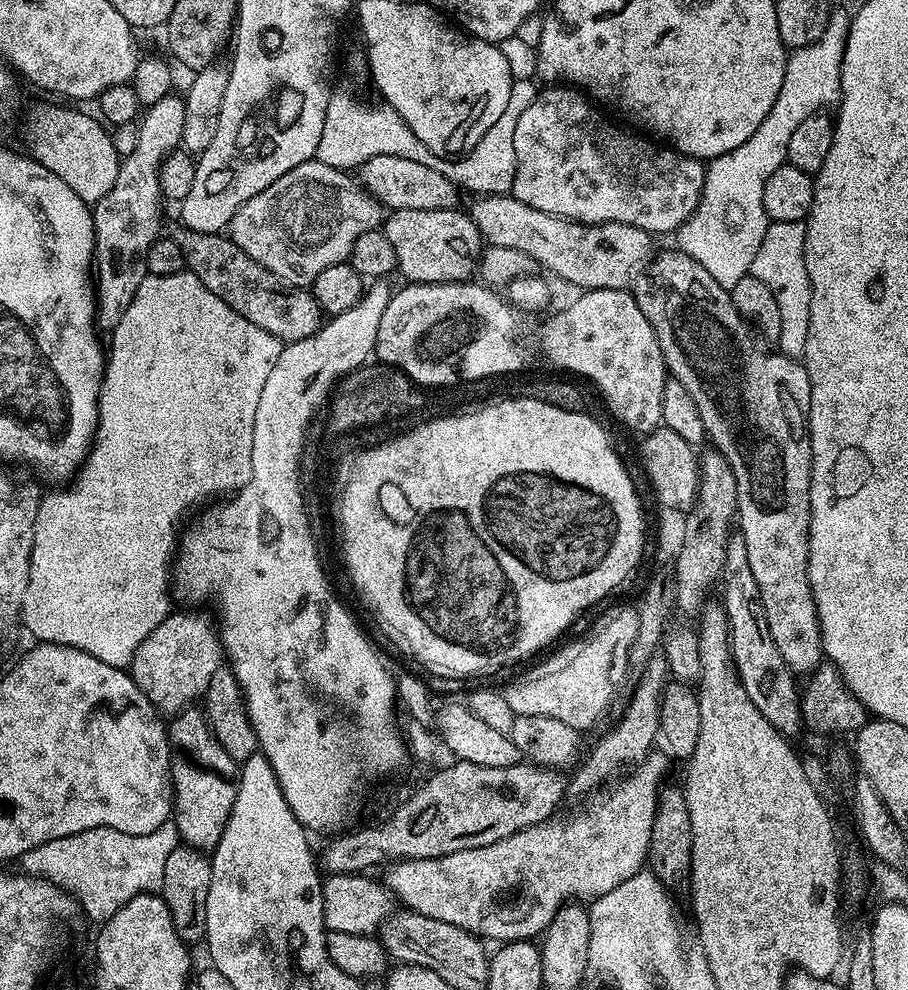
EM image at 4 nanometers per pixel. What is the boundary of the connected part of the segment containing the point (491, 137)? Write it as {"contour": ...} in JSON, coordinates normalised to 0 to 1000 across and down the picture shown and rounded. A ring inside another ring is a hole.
{"contour":[[[565,80],[562,91],[562,103],[557,103],[557,111],[553,111],[548,123],[531,135],[531,139],[517,154],[510,158],[498,160],[485,160],[479,163],[479,170],[491,180],[496,180],[502,189],[512,195],[528,196],[531,198],[554,198],[563,195],[566,184],[566,172],[568,171],[568,161],[566,160],[566,127],[570,127],[570,119],[575,119],[575,111],[588,103],[593,89],[585,80]]]}

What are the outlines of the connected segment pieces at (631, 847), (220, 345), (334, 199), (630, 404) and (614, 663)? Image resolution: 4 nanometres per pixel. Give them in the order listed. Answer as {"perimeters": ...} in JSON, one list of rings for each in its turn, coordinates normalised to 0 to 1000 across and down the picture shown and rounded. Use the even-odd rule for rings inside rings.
{"perimeters":[[[[715,763],[714,767],[693,783],[697,783],[693,788],[684,787],[682,789],[682,791],[684,790],[683,796],[667,801],[662,808],[656,808],[653,812],[645,813],[640,820],[632,821],[627,828],[608,826],[598,832],[586,833],[581,837],[576,837],[574,840],[567,841],[564,845],[559,845],[555,849],[544,851],[543,854],[531,857],[507,859],[503,862],[493,863],[490,866],[465,867],[464,869],[437,869],[426,874],[425,879],[427,879],[427,882],[421,885],[422,892],[439,912],[441,909],[445,912],[442,914],[446,918],[465,923],[469,927],[482,927],[482,931],[496,931],[509,939],[519,941],[522,945],[532,947],[534,951],[551,949],[546,952],[563,952],[566,949],[586,949],[587,947],[598,946],[599,941],[606,935],[606,931],[610,931],[610,925],[615,923],[615,919],[620,917],[622,913],[633,909],[651,911],[656,906],[667,903],[672,899],[676,899],[676,895],[685,895],[685,891],[689,891],[689,887],[698,887],[698,883],[703,883],[713,874],[716,842],[720,838],[722,811],[727,805],[729,795],[729,789],[727,787],[730,786],[731,779],[736,776],[735,770],[737,771],[730,763],[728,763],[729,765],[722,763]]],[[[206,273],[182,279],[160,279],[156,289],[152,289],[152,297],[148,297],[148,305],[139,309],[139,317],[134,317],[130,329],[122,332],[121,339],[123,353],[118,353],[115,381],[110,384],[110,413],[101,452],[78,488],[67,492],[70,493],[67,497],[50,496],[44,502],[37,531],[33,588],[29,588],[29,604],[24,604],[22,625],[24,634],[36,642],[36,647],[85,655],[121,673],[140,676],[152,653],[156,653],[156,648],[161,648],[167,637],[187,621],[185,594],[187,598],[192,563],[200,537],[198,524],[210,513],[219,514],[235,503],[265,497],[275,487],[280,475],[280,418],[284,418],[284,402],[289,402],[289,390],[293,390],[293,381],[297,374],[302,374],[302,366],[306,366],[311,345],[302,337],[289,333],[289,329],[280,329],[280,325],[267,321],[267,317],[253,313],[240,297],[231,297],[215,277]]],[[[350,161],[339,162],[330,168],[324,168],[287,195],[280,196],[256,218],[253,240],[284,269],[297,273],[305,284],[319,285],[323,291],[338,292],[359,273],[359,269],[380,266],[387,257],[387,251],[403,233],[412,233],[422,227],[425,211],[401,193],[391,181],[388,182],[378,170],[359,168]]],[[[653,291],[638,296],[631,307],[612,315],[595,331],[595,352],[604,359],[609,373],[620,374],[642,382],[655,391],[670,407],[670,412],[692,432],[704,438],[713,438],[729,428],[729,396],[738,377],[731,370],[731,359],[725,341],[711,325],[711,317],[703,313],[703,305],[695,294],[686,291]]],[[[687,610],[684,614],[674,614],[671,618],[663,619],[661,627],[653,632],[649,642],[643,642],[640,646],[630,646],[622,655],[613,654],[609,663],[600,662],[596,671],[587,670],[583,679],[577,679],[569,687],[554,692],[553,698],[562,717],[566,717],[568,723],[615,725],[615,729],[623,729],[623,733],[632,733],[635,737],[654,734],[660,729],[661,722],[673,713],[687,682],[694,679],[692,659],[703,641],[703,632],[704,620],[696,610]]]]}

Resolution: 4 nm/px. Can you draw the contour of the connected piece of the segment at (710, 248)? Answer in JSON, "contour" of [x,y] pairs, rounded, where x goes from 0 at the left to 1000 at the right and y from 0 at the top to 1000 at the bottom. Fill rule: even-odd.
{"contour":[[[917,11],[903,37],[869,56],[861,91],[857,91],[848,115],[839,119],[839,127],[835,127],[817,147],[779,163],[769,208],[758,223],[744,231],[742,241],[749,245],[746,246],[748,254],[764,261],[786,285],[800,292],[806,292],[808,285],[826,278],[830,257],[835,257],[835,248],[839,248],[839,240],[844,240],[848,223],[841,207],[841,189],[848,176],[866,165],[870,137],[888,120],[911,110],[911,105],[920,106],[924,102],[925,72],[935,23],[933,11]]]}

